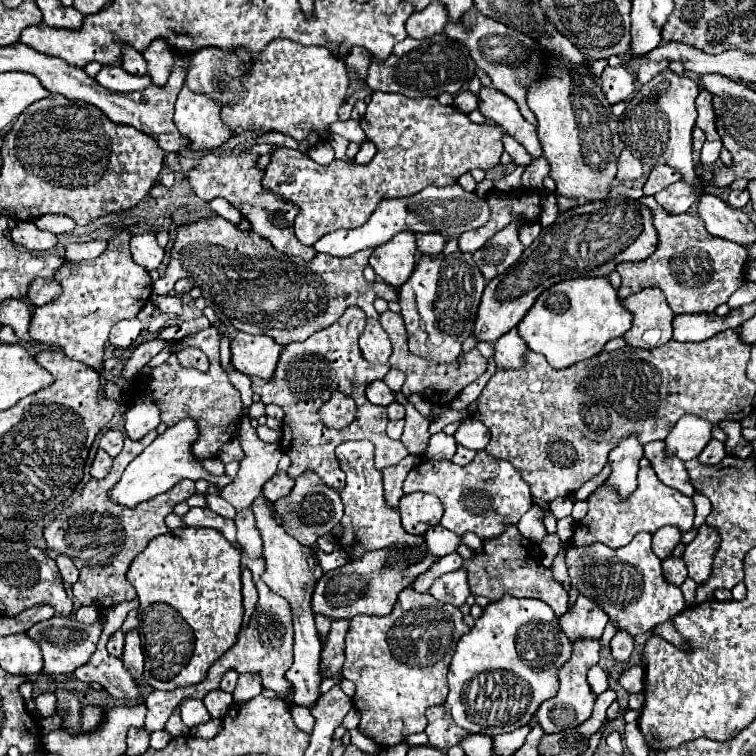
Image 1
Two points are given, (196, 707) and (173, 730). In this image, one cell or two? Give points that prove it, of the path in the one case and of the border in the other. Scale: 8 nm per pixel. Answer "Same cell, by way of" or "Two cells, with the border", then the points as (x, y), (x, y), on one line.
Two cells, with the border (179, 707), (182, 722), (184, 722), (184, 724), (191, 729)

